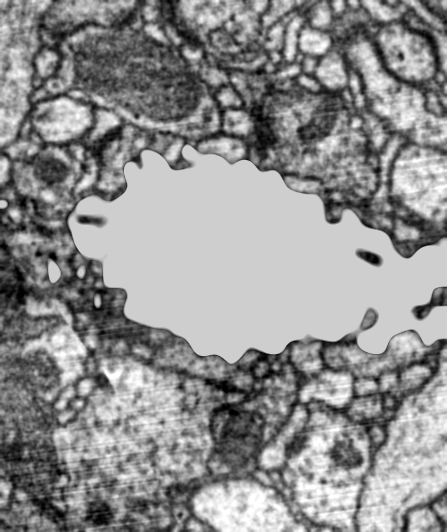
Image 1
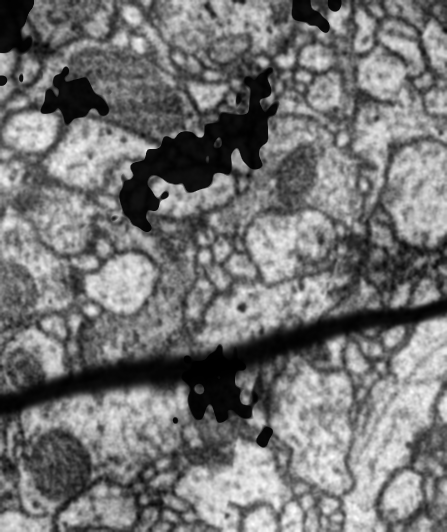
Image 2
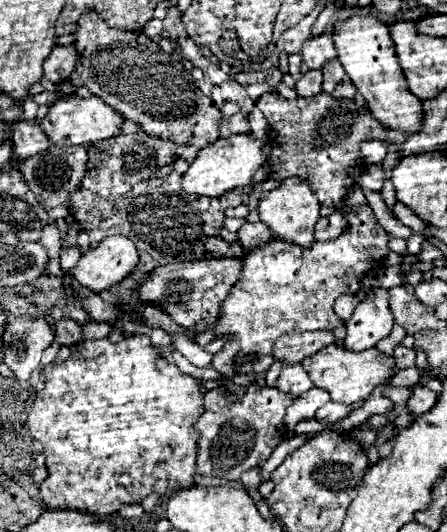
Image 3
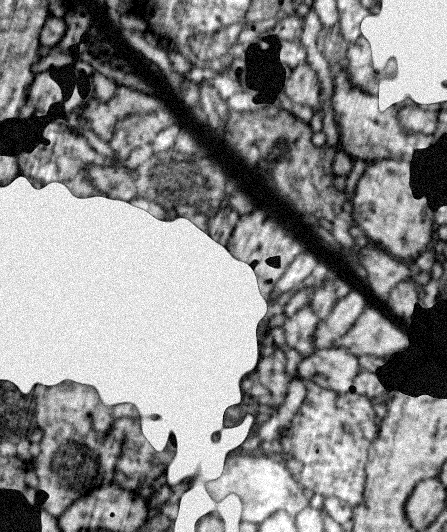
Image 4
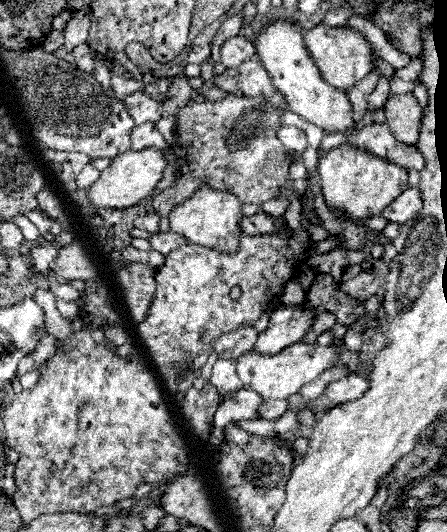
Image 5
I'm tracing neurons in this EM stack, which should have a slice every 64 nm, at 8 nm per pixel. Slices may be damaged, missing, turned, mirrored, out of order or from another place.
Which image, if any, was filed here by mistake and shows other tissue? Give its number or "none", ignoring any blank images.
none

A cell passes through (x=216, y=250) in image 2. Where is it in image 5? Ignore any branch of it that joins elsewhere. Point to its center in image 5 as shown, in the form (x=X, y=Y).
(x=149, y=223)

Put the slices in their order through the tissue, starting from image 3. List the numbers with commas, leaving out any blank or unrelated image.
3, 5, 1, 4, 2

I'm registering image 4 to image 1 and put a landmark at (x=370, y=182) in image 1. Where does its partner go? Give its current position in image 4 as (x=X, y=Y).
(x=334, y=200)

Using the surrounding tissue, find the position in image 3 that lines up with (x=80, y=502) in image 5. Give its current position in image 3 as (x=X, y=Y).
(x=100, y=504)

